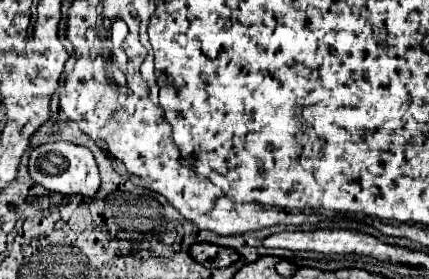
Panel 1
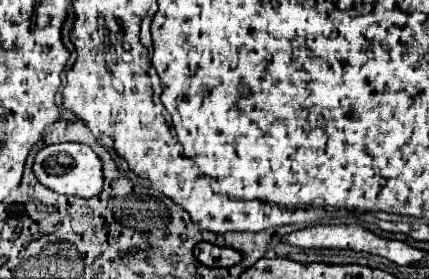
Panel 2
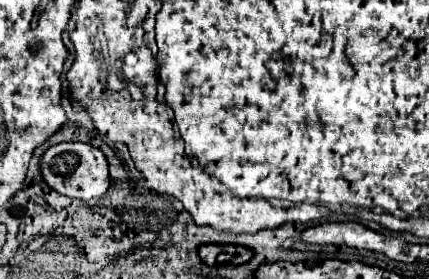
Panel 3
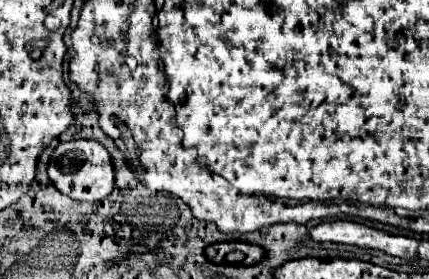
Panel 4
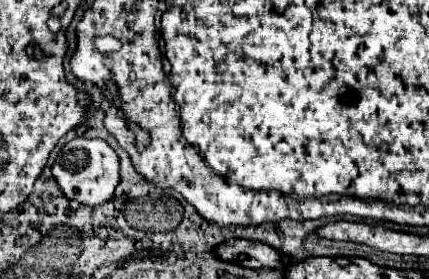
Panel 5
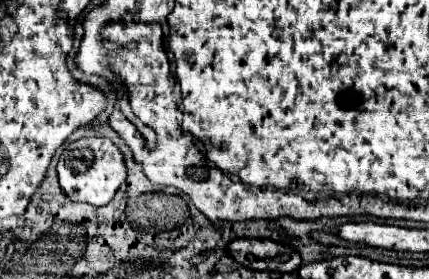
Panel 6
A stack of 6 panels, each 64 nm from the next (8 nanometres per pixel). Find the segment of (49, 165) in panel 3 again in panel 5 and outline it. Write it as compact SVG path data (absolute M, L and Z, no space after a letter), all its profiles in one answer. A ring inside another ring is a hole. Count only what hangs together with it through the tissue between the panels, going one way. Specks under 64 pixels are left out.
M74 138L66 142L52 164L52 176L56 178L60 190L68 200L76 200L80 204L98 206L112 198L114 188L120 182L118 156L104 140L86 140Z

